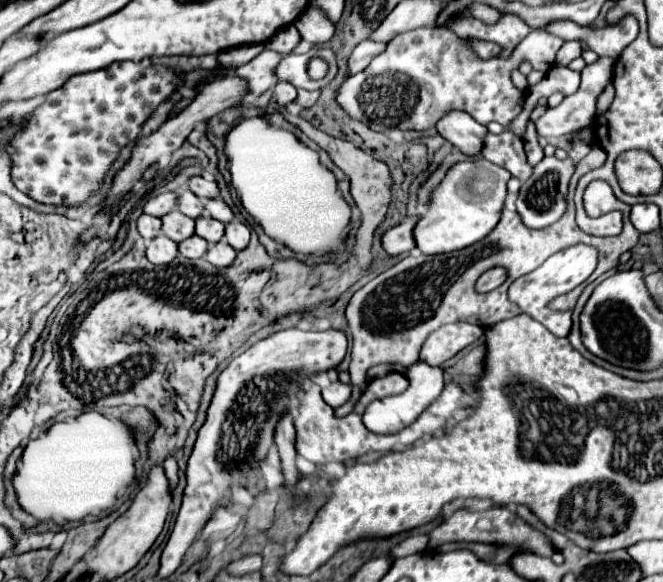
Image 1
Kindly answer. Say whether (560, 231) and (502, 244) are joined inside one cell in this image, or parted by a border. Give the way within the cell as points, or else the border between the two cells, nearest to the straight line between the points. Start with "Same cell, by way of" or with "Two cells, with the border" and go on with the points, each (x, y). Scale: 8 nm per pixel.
Same cell, by way of (552, 231), (528, 241)

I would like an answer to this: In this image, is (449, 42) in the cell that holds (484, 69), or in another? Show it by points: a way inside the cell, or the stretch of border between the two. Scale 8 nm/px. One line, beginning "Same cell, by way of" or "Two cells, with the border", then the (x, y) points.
Same cell, by way of (465, 59)

